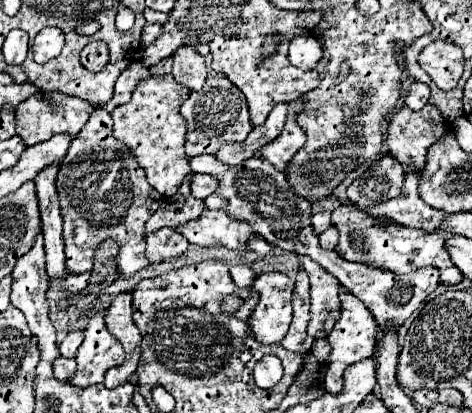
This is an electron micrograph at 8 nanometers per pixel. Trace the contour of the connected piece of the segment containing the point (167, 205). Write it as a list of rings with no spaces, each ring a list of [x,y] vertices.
[[[190,172],[180,190],[174,194],[174,196],[168,196],[168,198],[162,198],[160,202],[160,208],[158,212],[154,212],[154,216],[150,216],[150,220],[146,222],[146,236],[164,228],[164,226],[182,226],[194,218],[198,218],[206,204],[202,200],[196,200],[190,192],[190,180],[192,180],[194,172]]]

